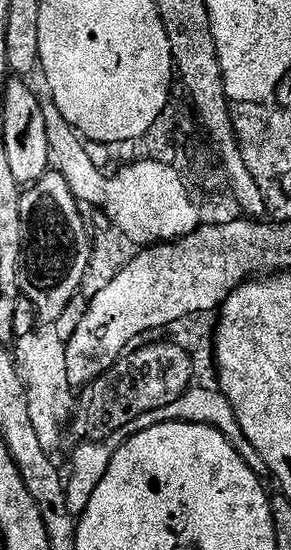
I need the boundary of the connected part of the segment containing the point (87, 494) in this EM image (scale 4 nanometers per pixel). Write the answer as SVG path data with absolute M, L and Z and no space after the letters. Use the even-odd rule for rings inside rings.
M194 384L188 388L182 395L175 399L174 402L168 403L158 410L148 411L146 414L140 415L134 422L126 425L122 430L112 432L104 441L88 440L86 444L80 445L72 456L70 464L70 474L65 483L67 490L67 506L70 512L79 517L85 512L86 506L89 505L93 498L94 490L102 482L105 477L106 470L109 469L110 462L113 460L114 454L124 445L134 434L140 434L143 430L150 430L151 426L164 425L170 421L186 421L188 424L210 425L217 428L239 452L239 456L254 471L256 476L266 478L271 475L268 465L263 461L262 454L254 449L250 444L250 440L246 438L246 434L242 431L242 426L238 423L237 415L234 414L234 408L230 406L230 402L225 398L224 393L215 387L208 388Z

